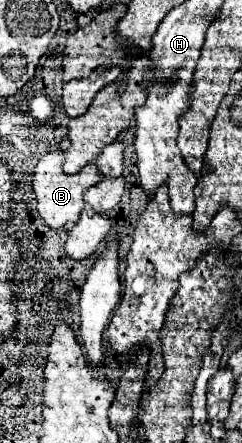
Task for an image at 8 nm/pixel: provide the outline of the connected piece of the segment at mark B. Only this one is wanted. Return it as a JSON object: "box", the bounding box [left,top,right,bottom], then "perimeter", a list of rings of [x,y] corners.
{"box":[33,150,101,228],"perimeter":[[[57,150],[57,152],[45,154],[33,172],[33,190],[37,196],[37,210],[41,218],[45,220],[45,224],[51,228],[67,228],[71,224],[77,224],[81,208],[85,206],[83,192],[101,180],[99,170],[95,166],[85,166],[75,176],[67,176],[61,170],[61,166],[63,166],[63,152]]]}

